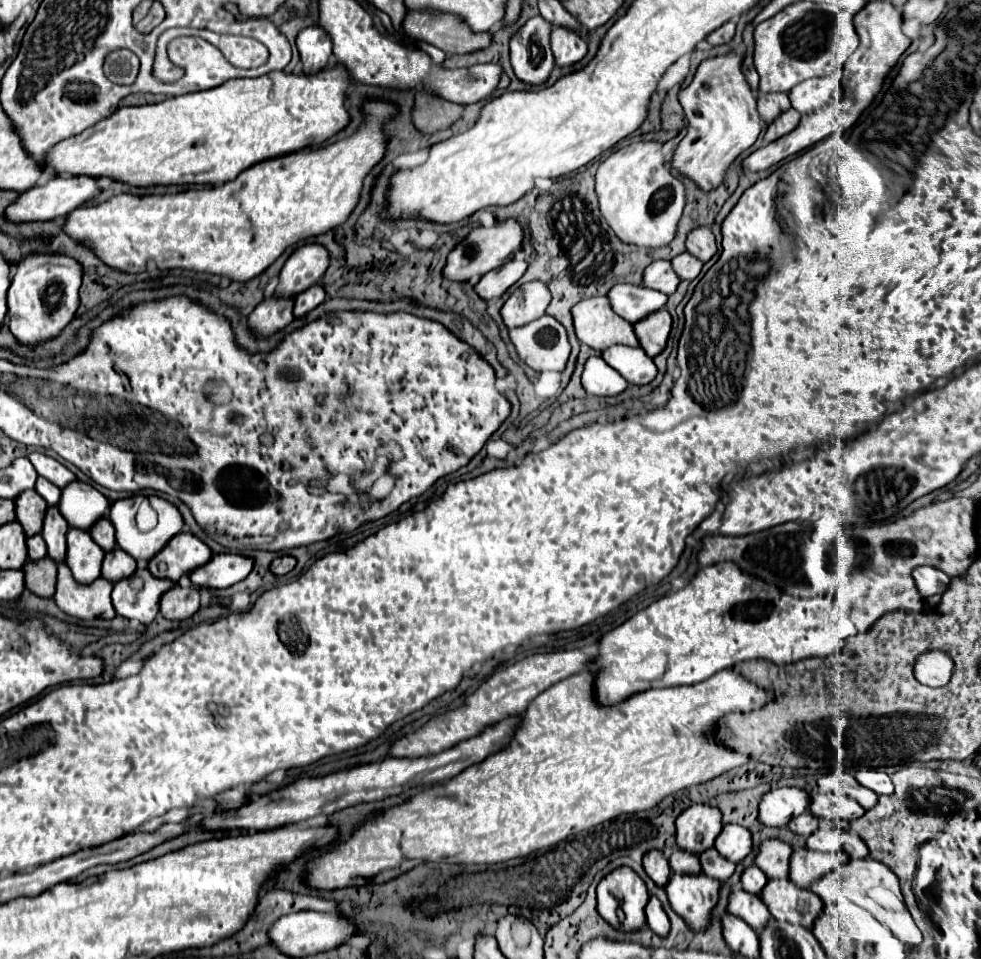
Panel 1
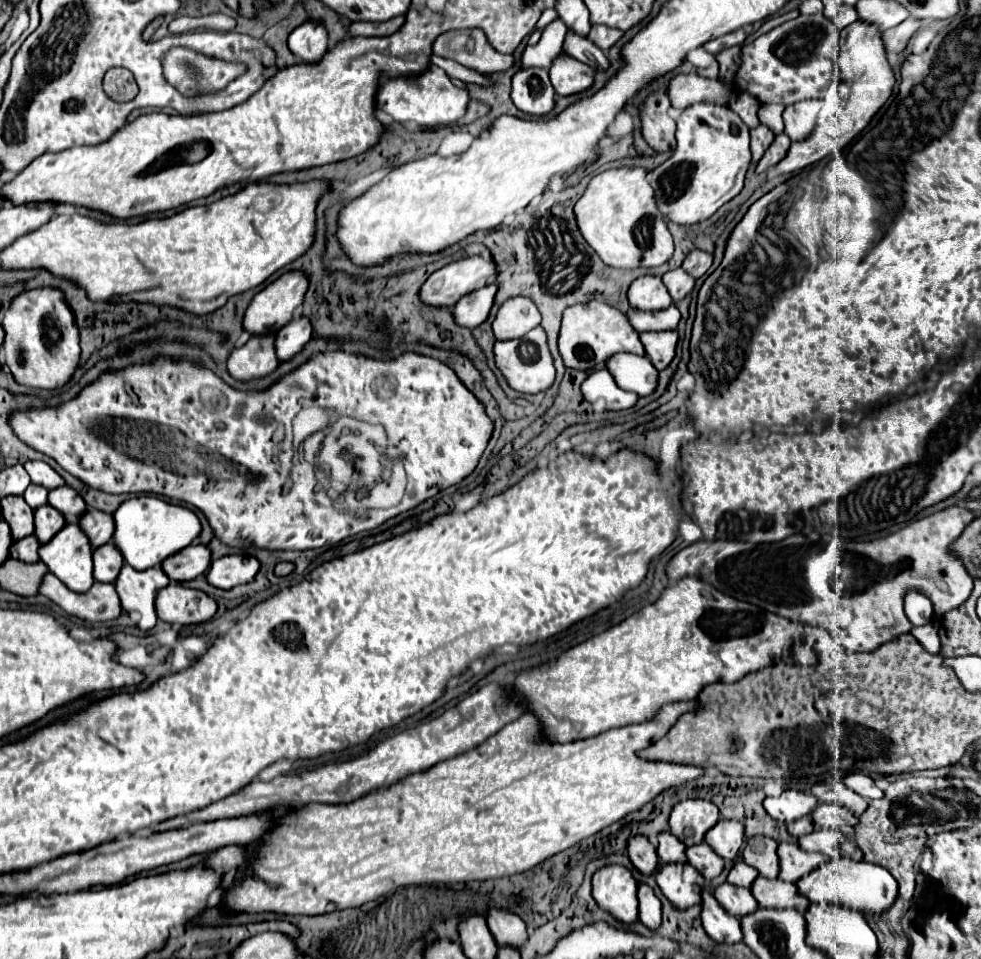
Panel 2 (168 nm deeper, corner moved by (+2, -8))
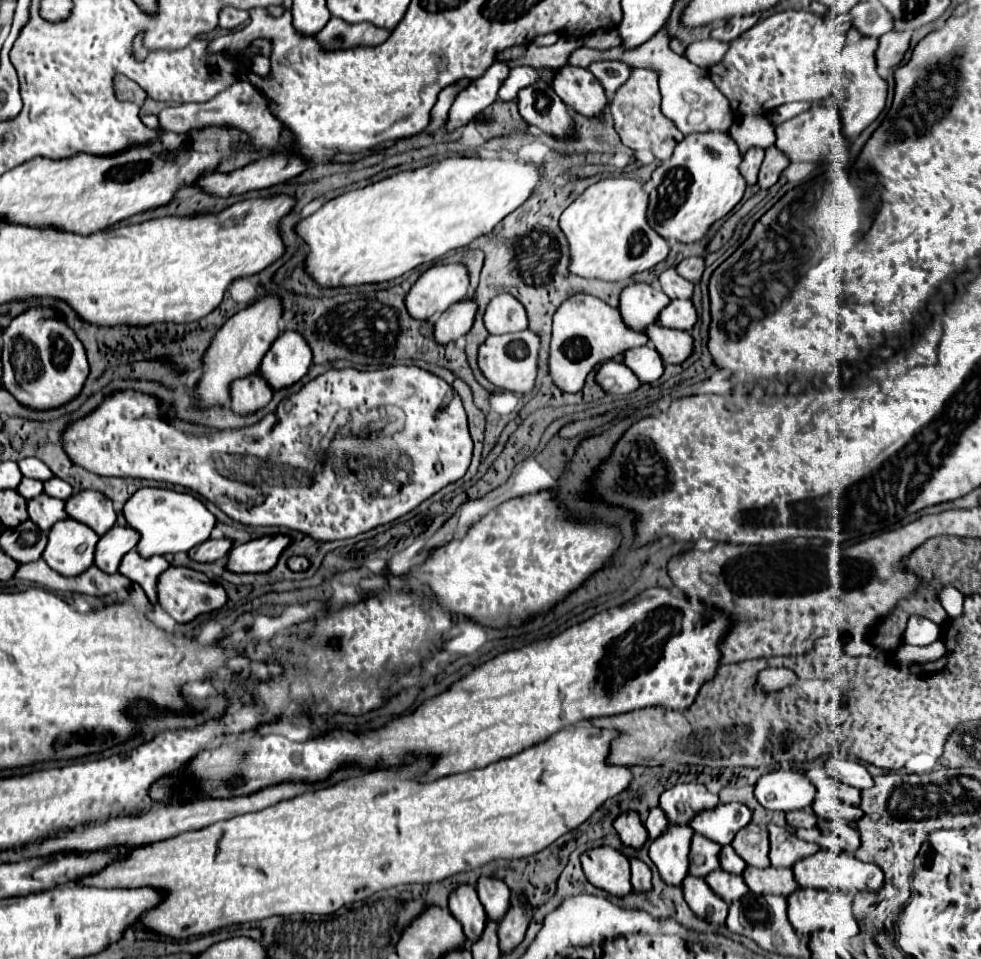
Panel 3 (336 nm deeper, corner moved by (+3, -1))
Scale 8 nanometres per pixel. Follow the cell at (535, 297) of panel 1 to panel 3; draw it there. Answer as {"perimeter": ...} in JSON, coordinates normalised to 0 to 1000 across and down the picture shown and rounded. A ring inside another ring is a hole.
{"perimeter":[[[510,307],[497,317],[493,338],[499,348],[530,346],[538,342],[538,327],[522,307]]]}

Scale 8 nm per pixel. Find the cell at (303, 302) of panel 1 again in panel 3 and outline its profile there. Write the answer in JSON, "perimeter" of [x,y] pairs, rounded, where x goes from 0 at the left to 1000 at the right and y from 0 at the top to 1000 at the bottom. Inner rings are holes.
{"perimeter":[[[290,344],[275,365],[269,369],[265,388],[277,403],[277,407],[285,407],[304,398],[318,377],[318,365],[302,344]]]}

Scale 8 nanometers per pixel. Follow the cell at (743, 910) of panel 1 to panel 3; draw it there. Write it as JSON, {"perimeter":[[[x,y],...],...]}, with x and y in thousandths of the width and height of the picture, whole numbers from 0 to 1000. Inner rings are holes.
{"perimeter":[[[728,907],[718,918],[742,943],[756,936],[762,930],[762,924],[760,924],[756,913],[750,913],[750,911],[738,909],[738,907]]]}

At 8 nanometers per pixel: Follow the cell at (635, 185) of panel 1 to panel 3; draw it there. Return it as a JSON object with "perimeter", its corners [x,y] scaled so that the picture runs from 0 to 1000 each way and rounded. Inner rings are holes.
{"perimeter":[[[626,184],[599,194],[571,225],[571,238],[581,252],[581,265],[583,265],[581,284],[595,290],[614,290],[620,294],[632,294],[642,290],[648,284],[654,284],[673,275],[681,267],[683,254],[679,252],[679,248],[669,244],[661,236],[659,217],[661,217],[661,202],[656,200],[656,192],[646,186]]]}

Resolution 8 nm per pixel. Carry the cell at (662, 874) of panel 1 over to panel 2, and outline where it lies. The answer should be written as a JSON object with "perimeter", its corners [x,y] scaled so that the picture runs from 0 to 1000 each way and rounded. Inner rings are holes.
{"perimeter":[[[647,871],[639,877],[639,887],[641,887],[641,896],[645,898],[645,904],[651,906],[653,910],[668,910],[670,902],[672,902],[672,894],[668,889],[668,881],[662,879],[660,873],[655,871]]]}

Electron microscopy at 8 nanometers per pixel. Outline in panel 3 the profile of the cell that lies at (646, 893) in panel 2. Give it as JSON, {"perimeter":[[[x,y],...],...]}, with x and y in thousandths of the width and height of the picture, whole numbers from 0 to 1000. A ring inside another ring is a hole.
{"perimeter":[[[642,897],[644,903],[644,926],[663,928],[663,905],[652,897]]]}

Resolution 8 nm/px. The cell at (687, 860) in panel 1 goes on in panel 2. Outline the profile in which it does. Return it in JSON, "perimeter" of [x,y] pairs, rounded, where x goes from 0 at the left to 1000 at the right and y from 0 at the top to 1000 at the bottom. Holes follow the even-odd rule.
{"perimeter":[[[680,864],[674,867],[674,869],[670,871],[670,877],[672,877],[672,881],[670,881],[670,892],[672,892],[672,896],[674,896],[676,900],[698,898],[698,894],[696,894],[698,881],[696,881],[690,873],[686,873],[684,867],[680,867]]]}

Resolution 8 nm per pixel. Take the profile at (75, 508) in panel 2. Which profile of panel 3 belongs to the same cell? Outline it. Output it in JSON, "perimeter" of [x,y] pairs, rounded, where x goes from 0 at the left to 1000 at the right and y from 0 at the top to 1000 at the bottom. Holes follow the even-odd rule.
{"perimeter":[[[51,498],[45,503],[45,513],[53,519],[59,521],[67,521],[73,517],[73,507],[69,503],[65,503],[63,498]]]}

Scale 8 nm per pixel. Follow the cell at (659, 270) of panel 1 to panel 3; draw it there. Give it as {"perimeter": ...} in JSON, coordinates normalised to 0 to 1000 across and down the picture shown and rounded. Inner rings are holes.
{"perimeter":[[[659,294],[642,296],[632,307],[632,327],[634,334],[648,342],[656,344],[661,338],[667,338],[671,325],[683,315],[673,300],[667,300]]]}

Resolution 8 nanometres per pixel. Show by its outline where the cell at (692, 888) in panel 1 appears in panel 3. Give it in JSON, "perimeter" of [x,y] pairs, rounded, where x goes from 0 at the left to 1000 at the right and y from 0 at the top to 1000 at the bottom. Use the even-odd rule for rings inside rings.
{"perimeter":[[[687,861],[669,874],[663,882],[663,895],[669,901],[677,920],[683,924],[695,924],[695,918],[701,911],[701,886],[707,865],[703,861]]]}

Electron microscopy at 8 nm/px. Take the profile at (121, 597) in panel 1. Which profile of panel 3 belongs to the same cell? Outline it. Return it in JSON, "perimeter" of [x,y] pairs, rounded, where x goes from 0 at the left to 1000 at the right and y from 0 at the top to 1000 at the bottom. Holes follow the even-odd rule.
{"perimeter":[[[133,574],[133,576],[124,582],[124,586],[122,586],[122,590],[120,590],[120,596],[122,596],[124,601],[133,603],[135,609],[145,611],[145,615],[149,617],[153,630],[159,632],[159,630],[161,630],[161,624],[159,624],[159,603],[161,603],[161,599],[167,596],[171,590],[173,590],[173,588],[169,586],[167,580],[157,580],[157,582],[147,584],[147,582],[141,580],[141,576]]]}

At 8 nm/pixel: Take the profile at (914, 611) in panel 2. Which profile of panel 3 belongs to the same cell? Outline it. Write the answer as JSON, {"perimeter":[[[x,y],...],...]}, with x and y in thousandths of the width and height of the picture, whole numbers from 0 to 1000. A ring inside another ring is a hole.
{"perimeter":[[[928,642],[926,653],[922,657],[922,663],[919,663],[919,669],[940,674],[940,672],[956,667],[956,663],[958,663],[956,651],[948,649],[946,644],[940,644],[940,642]]]}

